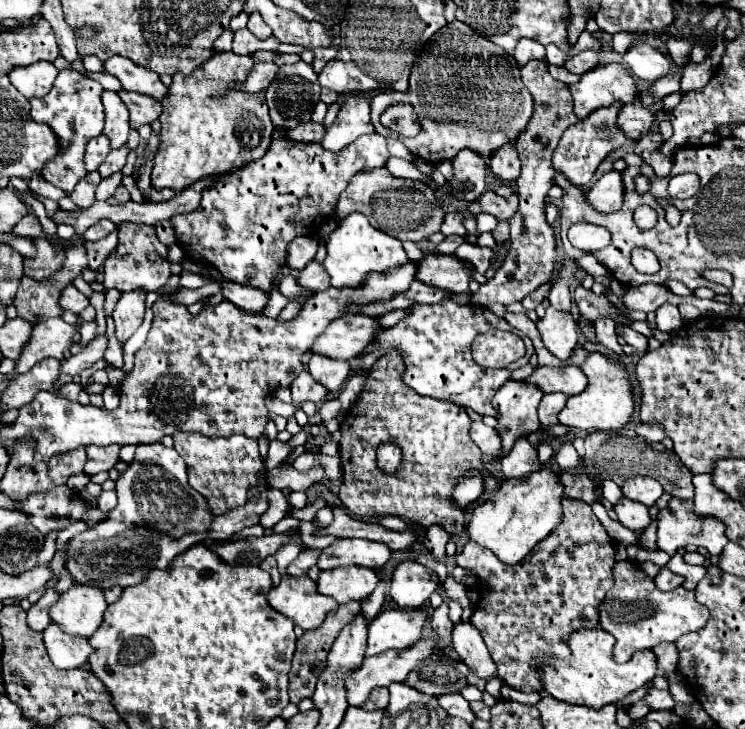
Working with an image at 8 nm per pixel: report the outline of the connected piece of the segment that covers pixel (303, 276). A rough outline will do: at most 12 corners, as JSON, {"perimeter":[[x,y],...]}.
{"perimeter":[[311,260],[295,278],[305,290],[329,288],[329,276]]}

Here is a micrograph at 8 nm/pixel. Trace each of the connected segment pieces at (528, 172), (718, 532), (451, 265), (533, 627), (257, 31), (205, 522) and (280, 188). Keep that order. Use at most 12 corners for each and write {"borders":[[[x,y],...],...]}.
{"borders":[[[547,62],[521,68],[535,112],[517,140],[519,208],[509,258],[473,304],[511,304],[553,284],[545,220],[551,154],[579,118]],[[671,498],[657,514],[657,548],[687,546],[719,556],[725,526],[699,518],[691,500]],[[429,254],[417,280],[449,292],[467,292],[471,272],[455,256]],[[591,506],[517,566],[469,542],[471,624],[499,676],[539,692],[533,656],[597,628],[615,546]],[[257,12],[249,16],[249,28],[257,38],[271,36],[269,26]],[[137,444],[115,484],[105,522],[73,538],[65,563],[87,540],[145,528],[181,538],[205,532],[207,500],[187,482],[173,448]],[[275,134],[171,222],[225,280],[271,292],[289,242],[385,166]]]}

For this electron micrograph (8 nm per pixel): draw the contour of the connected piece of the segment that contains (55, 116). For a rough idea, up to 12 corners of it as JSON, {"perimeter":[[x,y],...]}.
{"perimeter":[[65,68],[31,118],[63,152],[41,176],[67,194],[103,130],[103,86]]}

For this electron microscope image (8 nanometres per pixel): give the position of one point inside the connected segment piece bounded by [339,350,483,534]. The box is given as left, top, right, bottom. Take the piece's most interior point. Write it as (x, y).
(434, 436)

